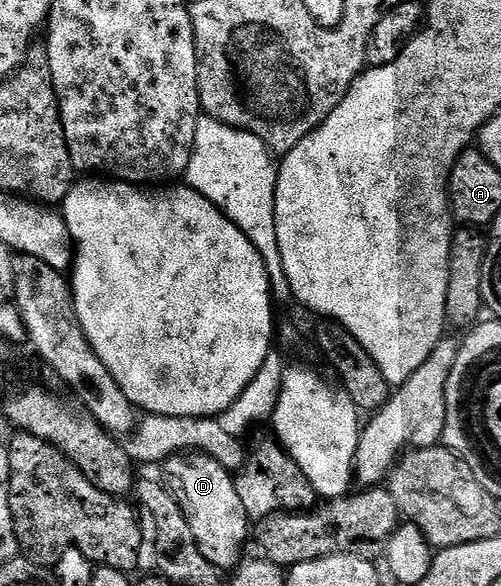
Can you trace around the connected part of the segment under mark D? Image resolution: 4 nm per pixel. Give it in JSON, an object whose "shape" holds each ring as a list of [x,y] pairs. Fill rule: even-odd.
{"shape":[[[180,452],[178,456],[172,456],[170,460],[165,461],[163,471],[165,471],[164,479],[167,481],[169,491],[179,502],[179,506],[187,518],[187,526],[191,526],[191,534],[195,534],[199,554],[203,554],[203,558],[207,558],[207,562],[211,562],[211,566],[215,566],[219,570],[236,569],[242,563],[241,551],[244,550],[245,543],[248,540],[250,543],[251,540],[251,528],[249,532],[251,518],[237,493],[234,473],[219,466],[219,462],[215,462],[215,458],[202,452]]]}

